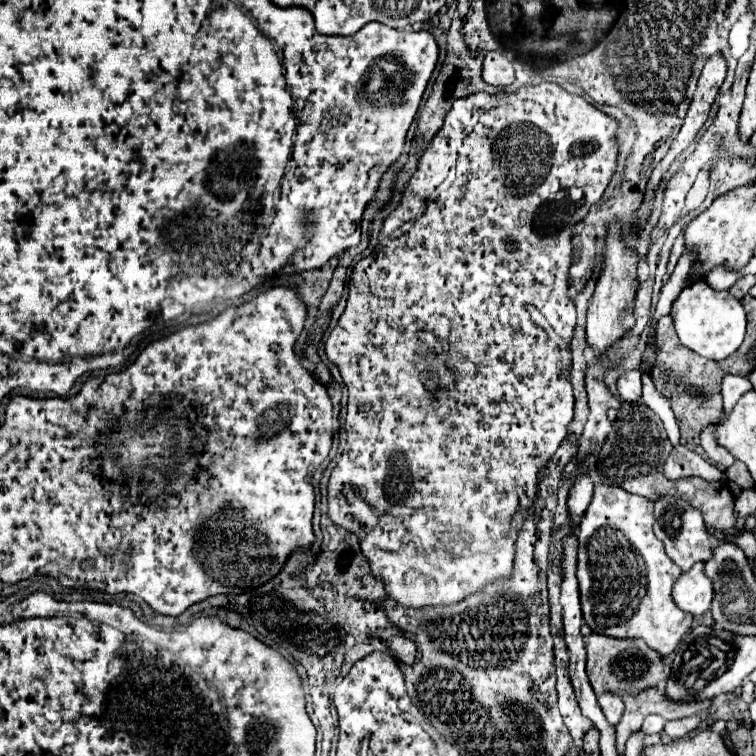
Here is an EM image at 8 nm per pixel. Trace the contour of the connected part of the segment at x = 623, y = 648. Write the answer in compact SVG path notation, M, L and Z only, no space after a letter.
M590 634L584 642L588 650L586 670L596 694L604 694L604 692L636 694L642 692L644 688L658 686L658 682L666 680L662 656L656 654L652 648L648 648L644 640L616 640L610 636Z

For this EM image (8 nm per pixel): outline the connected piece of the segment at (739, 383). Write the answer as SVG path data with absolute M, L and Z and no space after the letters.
M734 374L724 376L724 380L722 380L724 410L728 412L728 408L732 408L732 406L740 400L740 396L742 396L744 392L748 392L748 390L752 390L748 378L744 378L744 376L734 376Z

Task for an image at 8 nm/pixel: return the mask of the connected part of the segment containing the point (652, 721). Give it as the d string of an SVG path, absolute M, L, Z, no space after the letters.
M652 714L644 720L644 726L642 726L644 734L660 734L662 730L664 730L664 718L662 716Z

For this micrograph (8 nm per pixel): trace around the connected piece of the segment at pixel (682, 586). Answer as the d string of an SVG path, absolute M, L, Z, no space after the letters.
M700 562L694 564L688 572L682 572L682 576L676 580L672 588L674 604L680 610L690 612L692 616L702 616L704 612L708 612L714 596L712 582L704 576L702 566L704 564Z

